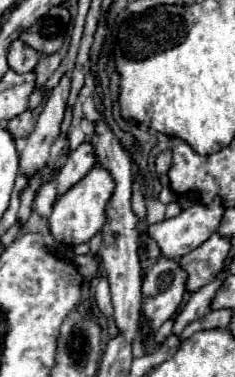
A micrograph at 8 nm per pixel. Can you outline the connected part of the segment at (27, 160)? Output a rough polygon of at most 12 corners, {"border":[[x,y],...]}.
{"border":[[71,78],[49,92],[19,168],[29,176],[45,168],[59,136]]}

